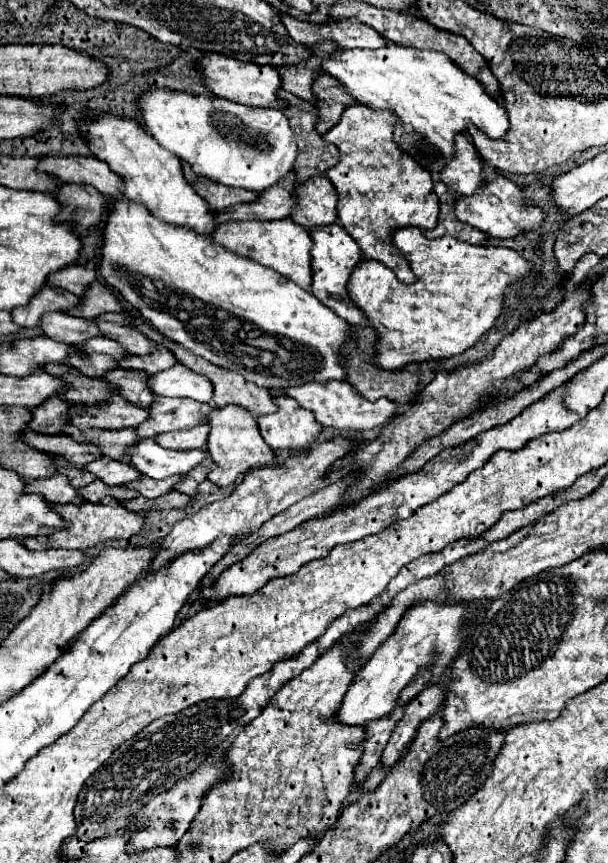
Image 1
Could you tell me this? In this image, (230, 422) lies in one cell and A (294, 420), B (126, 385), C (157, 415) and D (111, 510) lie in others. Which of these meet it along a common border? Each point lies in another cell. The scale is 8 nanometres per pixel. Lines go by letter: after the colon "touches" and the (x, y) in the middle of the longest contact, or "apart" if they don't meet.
A: touches (262, 436)
B: apart
C: touches (209, 413)
D: apart

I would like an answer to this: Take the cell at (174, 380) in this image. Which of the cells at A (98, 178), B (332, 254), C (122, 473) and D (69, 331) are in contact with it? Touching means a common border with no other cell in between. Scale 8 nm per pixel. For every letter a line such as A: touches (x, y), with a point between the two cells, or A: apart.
A: apart
B: apart
C: apart
D: apart

